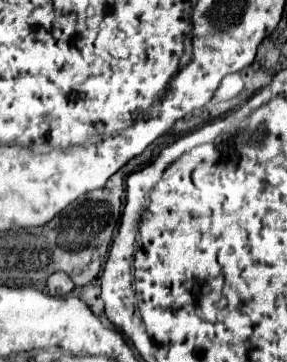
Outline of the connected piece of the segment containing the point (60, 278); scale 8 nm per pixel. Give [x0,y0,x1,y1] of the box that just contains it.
[48,273,74,297]

